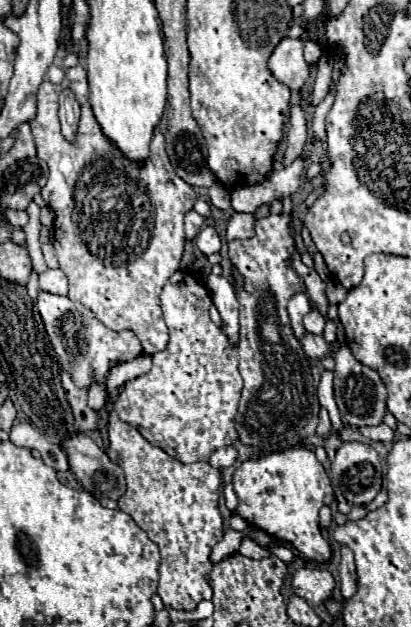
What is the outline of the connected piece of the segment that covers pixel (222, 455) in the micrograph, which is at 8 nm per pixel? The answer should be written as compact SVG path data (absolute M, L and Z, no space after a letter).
M222 446L210 456L210 464L218 470L224 470L224 468L232 466L236 462L236 458L238 458L238 452L232 446Z

